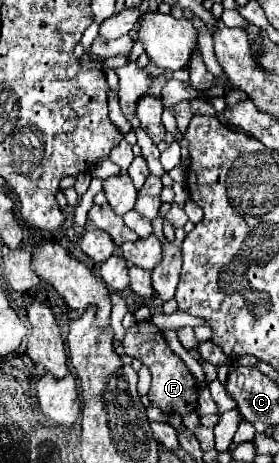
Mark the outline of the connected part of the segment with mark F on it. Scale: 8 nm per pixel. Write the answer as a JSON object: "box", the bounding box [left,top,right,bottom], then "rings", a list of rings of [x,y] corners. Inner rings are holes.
{"box":[122,321,198,417],"rings":[[[152,321],[134,323],[130,329],[126,329],[126,337],[124,337],[122,347],[124,347],[126,355],[140,359],[150,369],[152,385],[150,385],[150,391],[148,391],[148,399],[154,407],[162,409],[166,415],[176,413],[180,417],[196,411],[196,407],[198,407],[196,379],[192,377],[192,373],[188,371],[184,361],[168,347],[162,331]]]}

